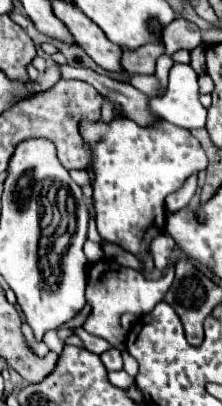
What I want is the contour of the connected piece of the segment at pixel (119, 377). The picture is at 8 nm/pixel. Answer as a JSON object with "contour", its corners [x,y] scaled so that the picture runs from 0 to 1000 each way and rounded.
{"contour":[[[563,911],[491,916],[486,933],[509,948],[559,961],[604,946],[604,933]]]}

